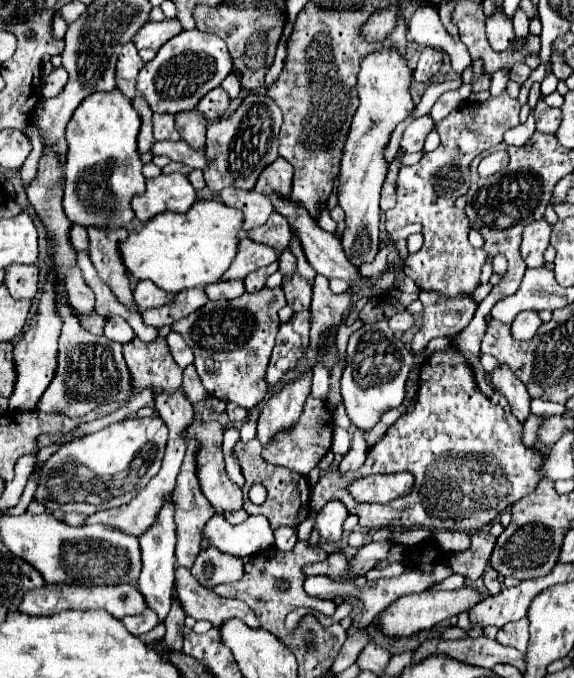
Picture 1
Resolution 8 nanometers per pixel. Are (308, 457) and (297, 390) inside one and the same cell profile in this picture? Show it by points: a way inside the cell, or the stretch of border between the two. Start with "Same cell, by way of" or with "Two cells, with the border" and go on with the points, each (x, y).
Two cells, with the border (277, 435), (281, 433), (281, 430), (288, 430), (296, 425), (300, 420), (301, 412), (304, 410), (305, 402), (311, 396)

